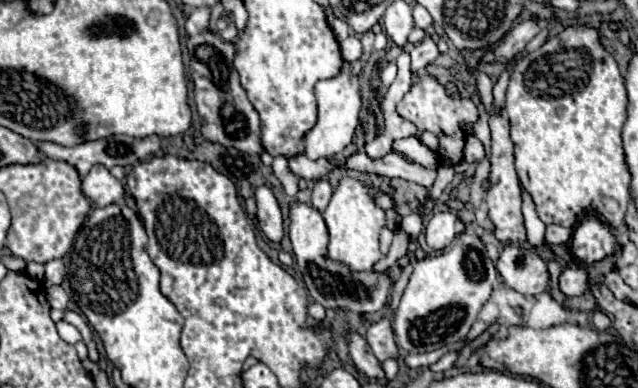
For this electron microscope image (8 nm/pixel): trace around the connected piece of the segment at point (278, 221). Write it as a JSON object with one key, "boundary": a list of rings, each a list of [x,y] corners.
{"boundary":[[[260,186],[254,198],[258,206],[258,222],[262,232],[266,234],[268,240],[280,242],[284,238],[284,222],[282,222],[282,212],[272,190],[266,186]]]}

